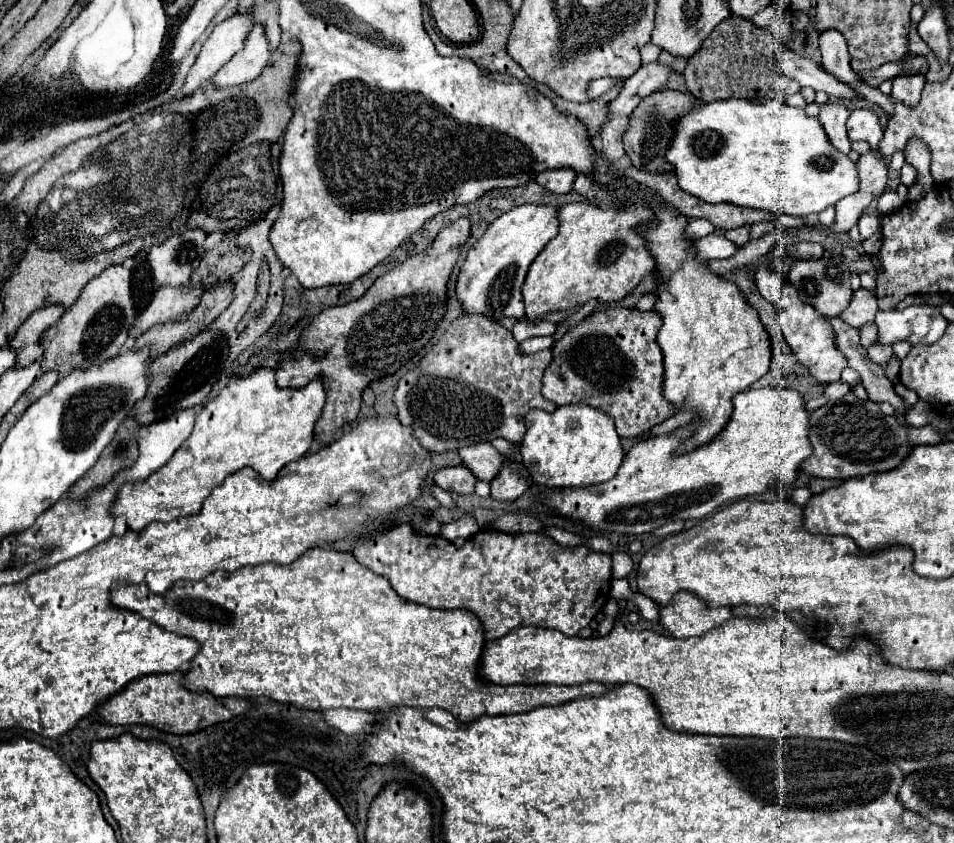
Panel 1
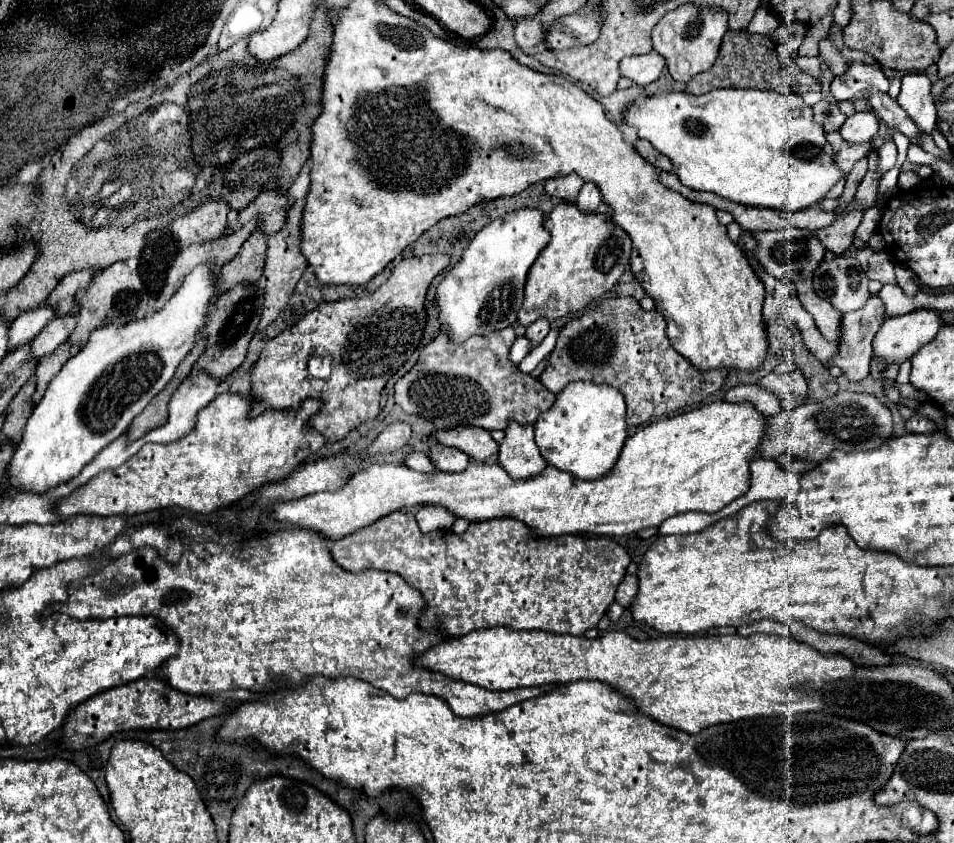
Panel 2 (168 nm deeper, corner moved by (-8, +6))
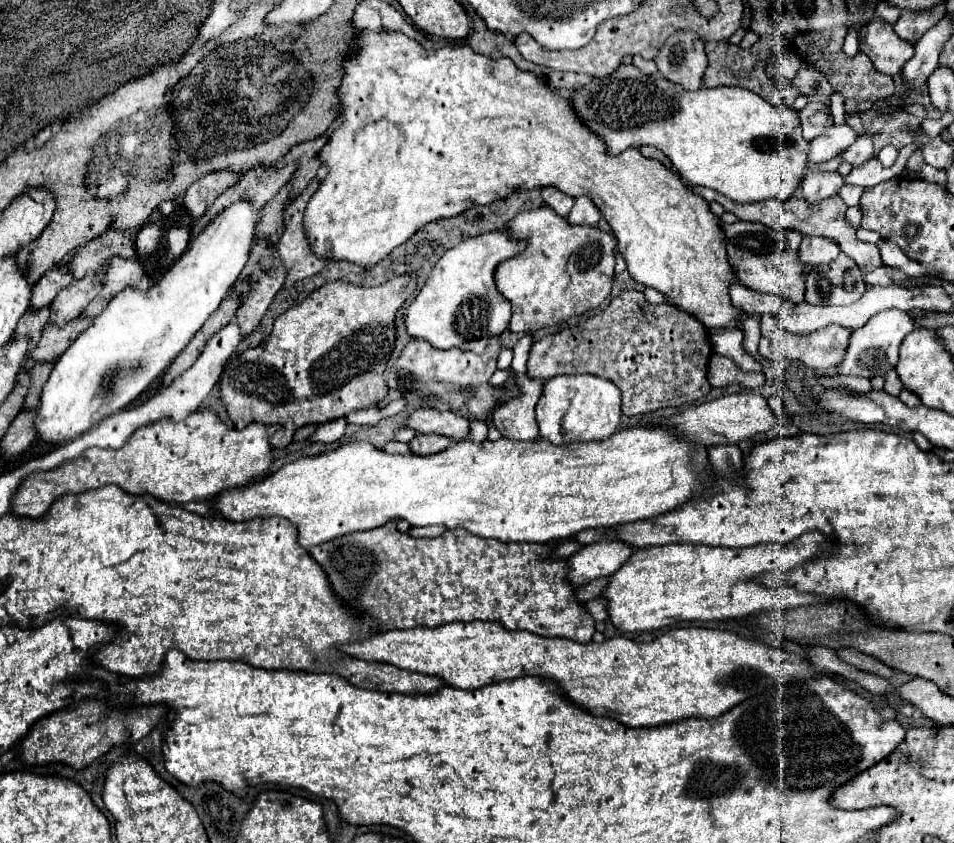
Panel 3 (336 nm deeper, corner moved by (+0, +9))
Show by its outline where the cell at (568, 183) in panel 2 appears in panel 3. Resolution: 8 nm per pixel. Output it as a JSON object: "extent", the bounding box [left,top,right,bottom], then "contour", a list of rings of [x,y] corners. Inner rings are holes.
{"extent":[541,186,575,216],"contour":[[[551,186],[541,188],[541,196],[543,196],[545,204],[551,206],[559,216],[567,216],[571,206],[573,206],[573,202],[575,202],[571,196],[567,196],[567,194],[559,192],[557,188],[551,188]]]}

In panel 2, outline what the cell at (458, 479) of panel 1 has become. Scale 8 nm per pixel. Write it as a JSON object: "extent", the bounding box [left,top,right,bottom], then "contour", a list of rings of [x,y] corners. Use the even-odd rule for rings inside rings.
{"extent":[427,443,469,473],"contour":[[[439,443],[439,445],[433,445],[427,455],[429,455],[431,463],[433,463],[439,471],[451,471],[451,473],[463,471],[463,469],[467,467],[467,463],[469,463],[469,457],[467,457],[463,451],[459,451],[459,449],[455,449],[455,447],[441,445],[441,443]]]}

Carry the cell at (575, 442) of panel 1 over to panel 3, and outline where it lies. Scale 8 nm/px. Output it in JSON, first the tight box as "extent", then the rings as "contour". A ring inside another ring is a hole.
{"extent":[535,374,621,446],"contour":[[[591,374],[555,376],[545,382],[535,412],[541,438],[549,440],[555,446],[603,442],[619,428],[621,392],[611,380]]]}

